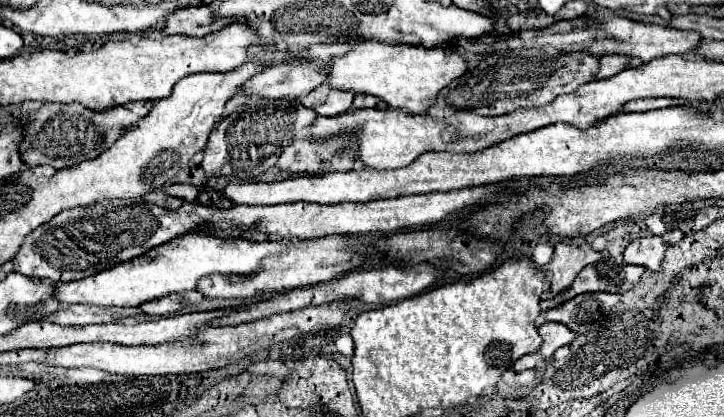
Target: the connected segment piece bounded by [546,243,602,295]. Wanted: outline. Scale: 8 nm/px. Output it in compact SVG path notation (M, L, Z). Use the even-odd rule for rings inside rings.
M558 243L554 247L554 257L552 261L546 265L546 271L552 273L552 293L562 293L566 287L570 287L570 283L576 279L576 275L590 263L600 261L602 255L598 251L594 251L592 247L580 249L580 247L572 247L566 243Z

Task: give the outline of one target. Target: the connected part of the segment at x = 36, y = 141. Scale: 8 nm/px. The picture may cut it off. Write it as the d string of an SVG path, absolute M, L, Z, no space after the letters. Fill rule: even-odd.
M134 101L96 113L82 107L80 103L42 103L38 109L30 109L20 115L20 121L24 121L22 141L18 145L22 163L28 167L50 165L54 169L70 169L82 161L96 159L118 139L118 135L122 135L122 131L128 131L134 127L134 123L138 123L138 119L146 117L150 107L152 101Z

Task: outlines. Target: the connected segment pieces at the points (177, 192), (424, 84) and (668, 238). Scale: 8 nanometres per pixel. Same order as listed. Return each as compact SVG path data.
M168 185L166 193L184 201L196 201L198 197L198 189L194 185Z
M362 41L358 47L348 51L342 57L332 57L328 61L326 81L338 91L354 91L374 95L386 101L394 109L406 113L426 113L434 103L436 93L444 89L452 79L464 75L466 63L462 57L444 47L416 47L416 45L392 45L378 41Z
M680 229L668 231L662 237L646 237L646 239L634 239L628 243L624 251L624 263L628 265L642 265L650 271L658 271L664 259L664 253L670 245L680 243L684 233Z

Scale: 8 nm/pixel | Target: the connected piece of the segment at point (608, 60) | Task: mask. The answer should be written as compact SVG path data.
M604 55L600 57L600 71L596 73L596 79L606 79L612 77L628 67L636 67L642 65L642 61L638 57L628 57L628 55Z

